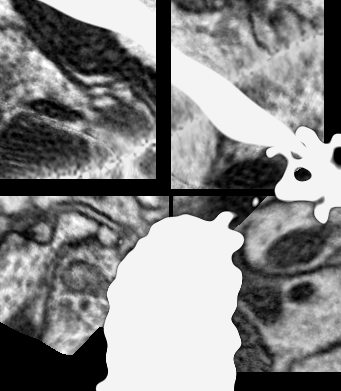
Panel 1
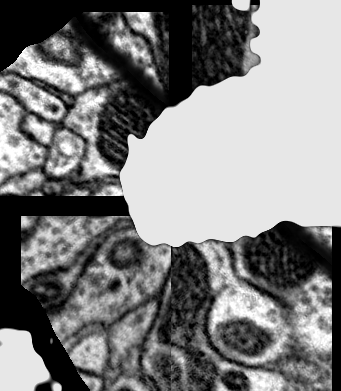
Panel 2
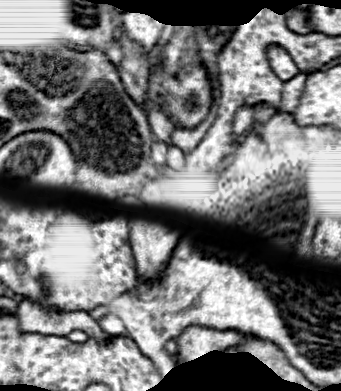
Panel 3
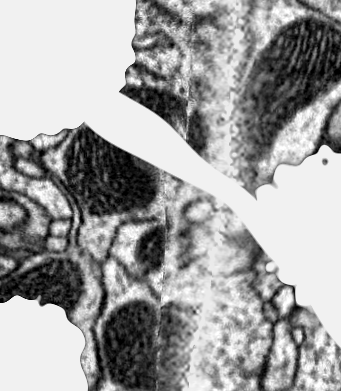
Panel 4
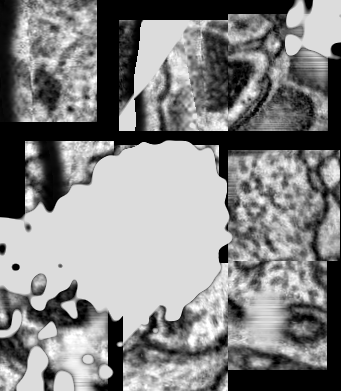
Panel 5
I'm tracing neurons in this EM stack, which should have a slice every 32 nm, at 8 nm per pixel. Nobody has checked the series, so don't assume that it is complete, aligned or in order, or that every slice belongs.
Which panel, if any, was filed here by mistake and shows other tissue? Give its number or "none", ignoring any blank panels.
none

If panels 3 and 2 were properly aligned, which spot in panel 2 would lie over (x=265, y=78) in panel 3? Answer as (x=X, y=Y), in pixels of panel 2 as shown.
(x=51, y=223)

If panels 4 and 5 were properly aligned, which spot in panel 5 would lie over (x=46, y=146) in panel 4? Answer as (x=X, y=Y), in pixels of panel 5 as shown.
(x=31, y=153)

